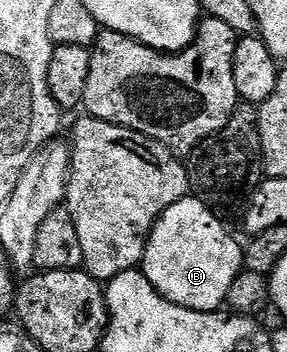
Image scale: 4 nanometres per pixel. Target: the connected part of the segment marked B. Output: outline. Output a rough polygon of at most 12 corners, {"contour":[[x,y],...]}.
{"contour":[[199,199],[155,221],[141,271],[198,312],[255,314],[264,273]]}

